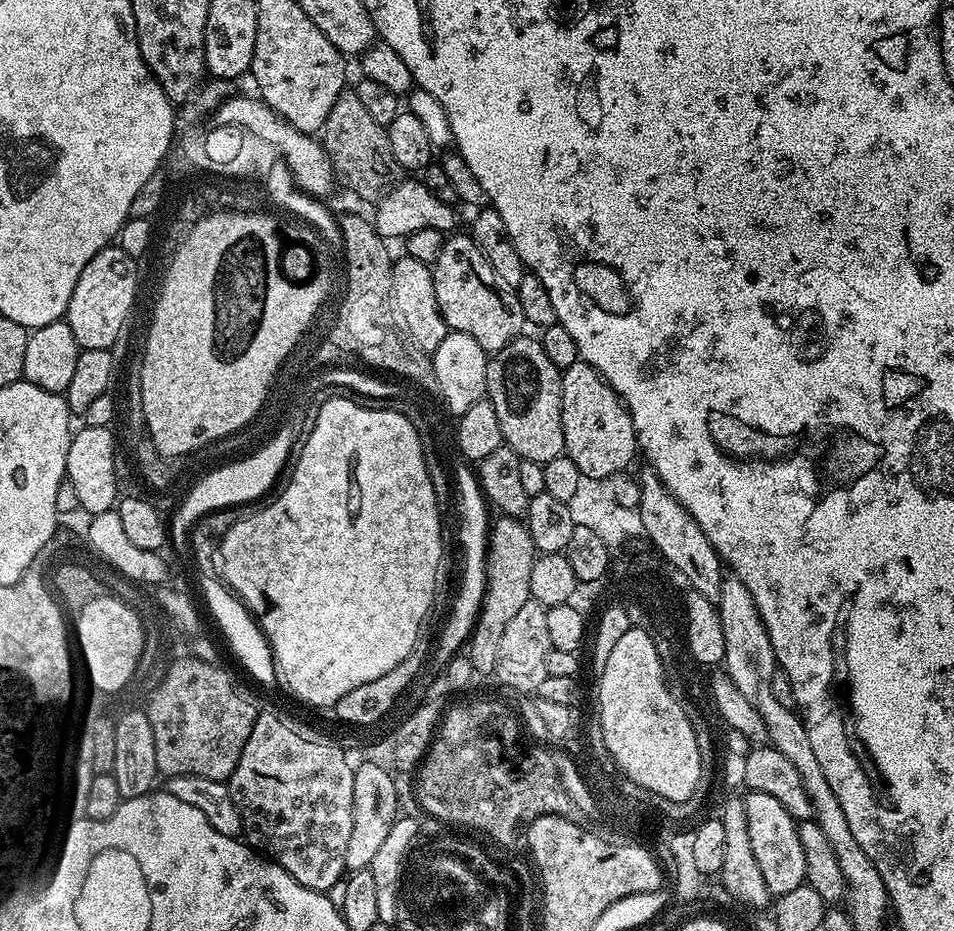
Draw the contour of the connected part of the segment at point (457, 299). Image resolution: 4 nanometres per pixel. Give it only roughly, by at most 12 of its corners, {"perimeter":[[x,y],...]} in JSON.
{"perimeter":[[449,235],[430,266],[451,331],[484,352],[525,331],[515,288],[471,235]]}

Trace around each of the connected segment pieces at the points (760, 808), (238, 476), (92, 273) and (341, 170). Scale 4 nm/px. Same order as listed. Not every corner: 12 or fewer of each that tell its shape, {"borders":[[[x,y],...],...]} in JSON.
{"borders":[[[770,794],[743,797],[773,897],[805,883],[797,821]],[[277,431],[265,448],[213,467],[170,520],[171,547],[187,553],[208,512],[260,500],[294,441]],[[119,246],[78,274],[66,319],[81,349],[111,349],[138,285]],[[354,90],[322,143],[339,183],[379,201],[401,179],[387,127]]]}

